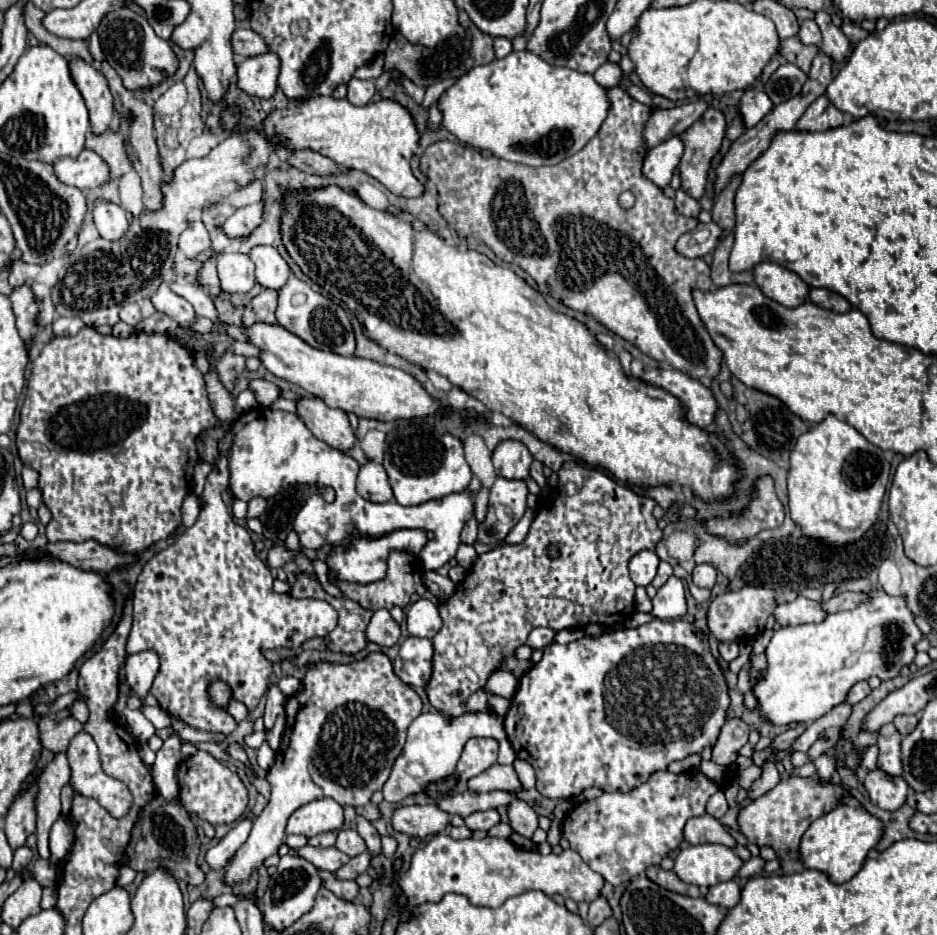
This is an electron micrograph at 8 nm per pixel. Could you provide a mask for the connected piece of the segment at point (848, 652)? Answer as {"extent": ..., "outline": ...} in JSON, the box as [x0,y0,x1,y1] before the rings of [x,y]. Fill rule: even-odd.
{"extent":[753,591,921,725],"outline":[[[873,591],[869,601],[861,603],[857,609],[833,613],[823,623],[781,627],[765,649],[767,669],[753,685],[757,711],[775,725],[793,725],[801,721],[809,725],[835,705],[843,703],[847,691],[857,681],[869,679],[871,675],[877,675],[883,681],[899,675],[899,669],[913,661],[915,643],[919,639],[921,631],[913,623],[913,613],[905,599],[891,597],[885,591]],[[891,623],[897,625],[901,633],[895,651],[885,631]],[[867,639],[873,639],[873,649],[865,647]]]}

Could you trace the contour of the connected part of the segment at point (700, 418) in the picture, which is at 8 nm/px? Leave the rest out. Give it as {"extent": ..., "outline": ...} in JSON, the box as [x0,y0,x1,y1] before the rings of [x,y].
{"extent":[641,369,717,427],"outline":[[[649,369],[643,373],[641,379],[675,395],[683,403],[689,423],[699,427],[709,427],[713,423],[717,413],[717,401],[713,391],[701,381],[677,369]]]}

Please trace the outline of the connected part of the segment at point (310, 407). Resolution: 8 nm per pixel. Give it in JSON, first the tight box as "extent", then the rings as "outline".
{"extent":[297,397,357,453],"outline":[[[305,397],[297,401],[297,409],[309,431],[333,449],[347,453],[357,443],[345,411],[331,409],[317,397]]]}

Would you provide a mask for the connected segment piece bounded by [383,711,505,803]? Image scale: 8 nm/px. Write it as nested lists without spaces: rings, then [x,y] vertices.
[[[429,711],[421,713],[413,723],[409,725],[407,731],[407,743],[403,747],[403,753],[393,765],[393,771],[383,785],[383,795],[385,801],[389,803],[401,803],[409,795],[423,793],[427,785],[431,783],[441,783],[455,771],[455,765],[459,761],[459,755],[463,751],[463,745],[471,737],[491,737],[491,739],[505,739],[503,731],[503,717],[489,713],[489,711],[477,711],[477,713],[467,713],[459,717],[447,719],[441,711]]]

